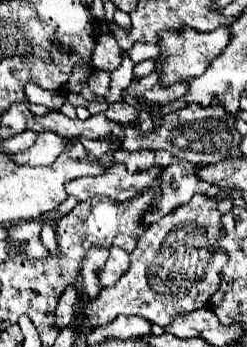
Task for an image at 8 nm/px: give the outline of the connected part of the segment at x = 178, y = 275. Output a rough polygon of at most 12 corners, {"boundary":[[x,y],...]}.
{"boundary":[[205,194],[151,224],[89,328],[203,308],[225,266]]}

